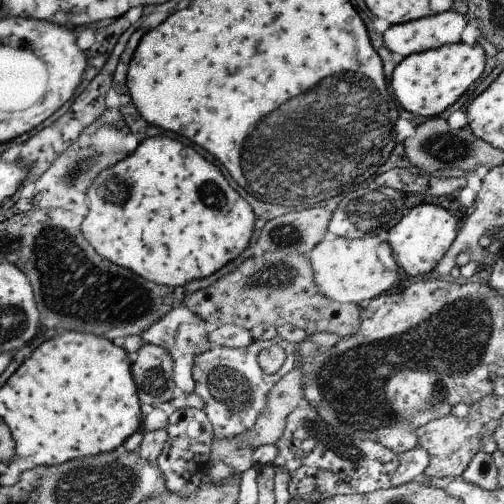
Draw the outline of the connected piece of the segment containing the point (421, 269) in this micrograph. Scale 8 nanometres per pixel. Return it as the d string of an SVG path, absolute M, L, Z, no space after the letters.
M424 202L410 209L408 215L399 216L383 236L394 251L401 272L412 277L418 274L428 276L448 252L456 234L458 234L458 222L448 209Z

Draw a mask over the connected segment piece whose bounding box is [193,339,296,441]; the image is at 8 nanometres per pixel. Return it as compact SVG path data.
M272 339L254 340L246 348L216 347L197 355L194 361L193 379L195 392L205 402L203 411L211 420L213 440L221 441L229 437L238 437L255 428L258 418L263 414L269 402L269 394L280 380L291 372L296 362L296 354L290 351L282 368L274 375L267 375L257 361L262 349L276 345Z

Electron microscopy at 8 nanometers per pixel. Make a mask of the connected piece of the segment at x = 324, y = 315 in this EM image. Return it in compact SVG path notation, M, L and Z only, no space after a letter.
M259 252L225 274L211 286L186 296L183 304L205 322L216 326L236 325L251 329L256 324L292 324L308 334L333 332L349 337L359 330L361 304L341 303L325 297L315 282L308 255L292 252Z

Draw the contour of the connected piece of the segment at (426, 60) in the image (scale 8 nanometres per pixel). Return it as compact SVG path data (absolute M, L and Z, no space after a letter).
M462 41L430 49L423 53L414 53L396 65L392 75L392 90L407 116L434 118L442 114L448 106L456 102L484 72L486 56L482 42L468 45Z

